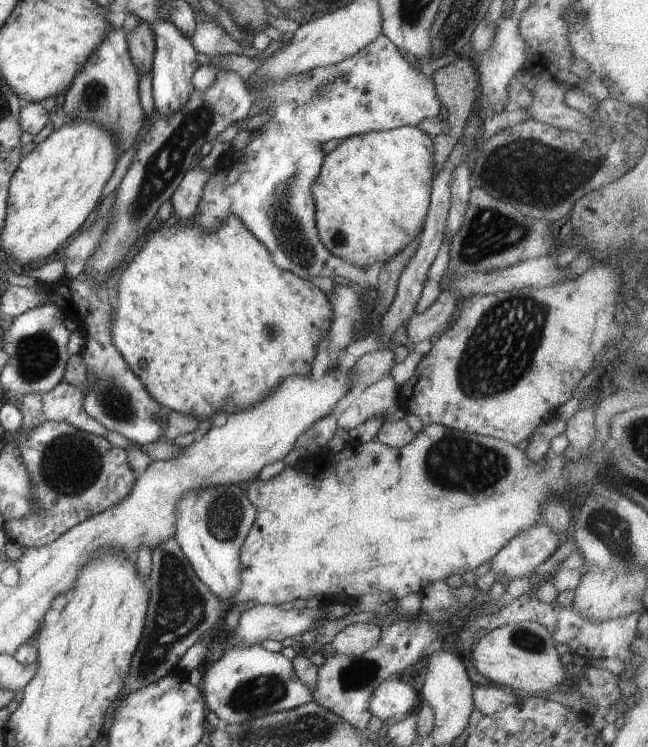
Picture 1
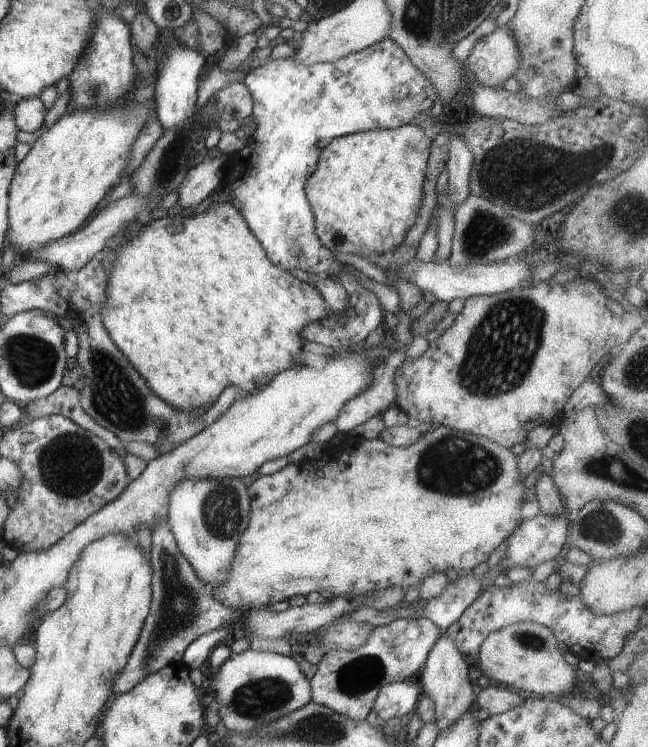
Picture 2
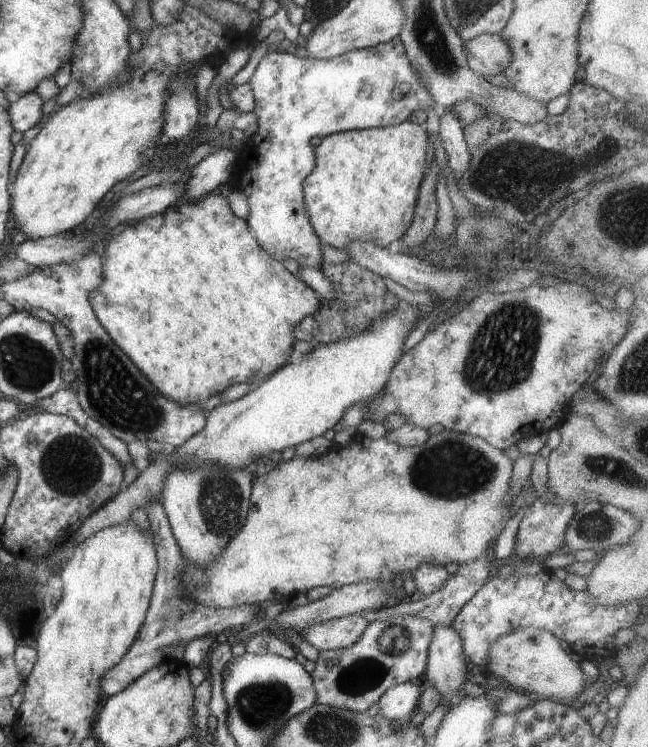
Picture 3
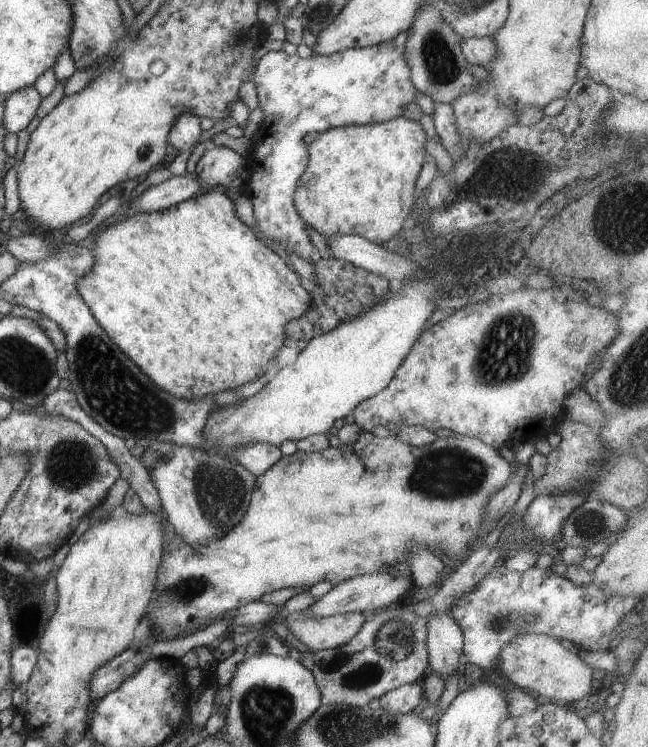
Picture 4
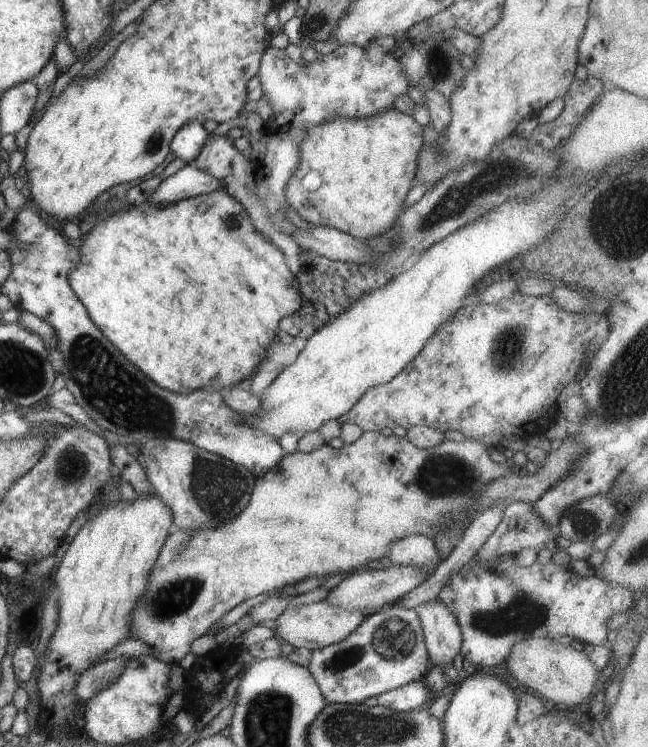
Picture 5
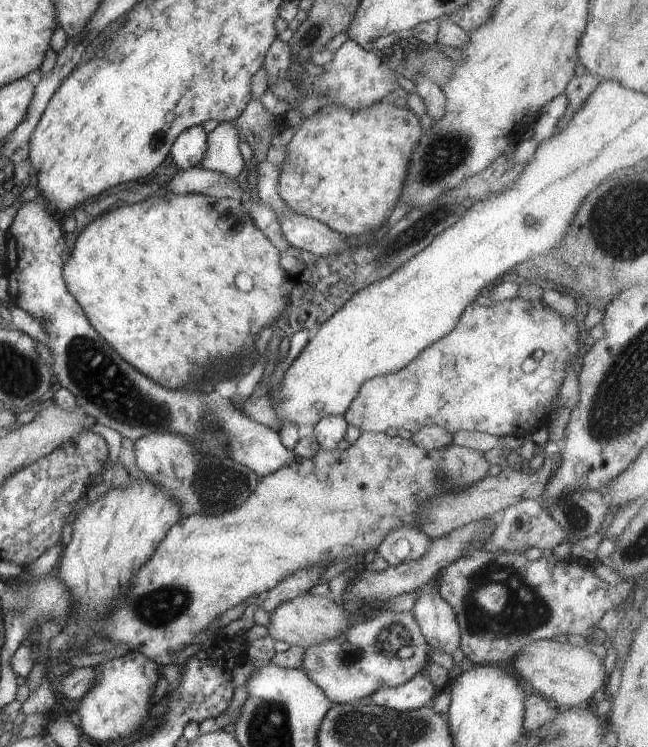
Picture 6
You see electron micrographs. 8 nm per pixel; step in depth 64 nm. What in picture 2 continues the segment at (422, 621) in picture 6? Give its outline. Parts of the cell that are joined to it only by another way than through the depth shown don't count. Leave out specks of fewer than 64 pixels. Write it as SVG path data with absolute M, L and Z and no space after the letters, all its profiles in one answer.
M446 632L439 636L439 640L429 653L424 670L422 670L422 692L430 696L435 709L437 728L443 731L452 725L462 713L471 709L475 702L475 687L471 684L468 674L468 660L460 653L455 641Z

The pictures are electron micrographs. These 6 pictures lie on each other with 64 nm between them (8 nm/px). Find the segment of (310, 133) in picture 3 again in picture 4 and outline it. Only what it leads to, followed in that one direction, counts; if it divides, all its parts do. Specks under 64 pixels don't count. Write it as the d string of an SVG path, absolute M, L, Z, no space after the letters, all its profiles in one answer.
M407 30L392 41L360 49L343 49L335 54L312 55L302 59L297 54L288 55L283 50L264 54L255 66L252 81L257 87L258 106L264 112L264 121L258 128L258 136L253 139L254 153L246 158L249 180L247 196L252 201L258 230L268 238L280 242L282 247L292 248L298 256L310 262L315 247L304 229L306 224L294 207L293 195L300 176L306 171L309 155L304 136L307 133L322 133L333 127L343 125L366 125L379 121L390 121L403 115L403 108L415 103L415 87L411 82L405 52L412 31Z

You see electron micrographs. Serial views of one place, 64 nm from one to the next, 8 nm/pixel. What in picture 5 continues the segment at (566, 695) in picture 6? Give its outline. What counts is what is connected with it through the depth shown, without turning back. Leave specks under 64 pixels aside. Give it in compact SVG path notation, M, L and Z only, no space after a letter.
M548 638L525 639L518 642L507 659L507 668L520 686L534 690L550 705L571 711L586 698L591 697L602 672L594 666L588 652L579 652L572 646L562 645L558 640Z

